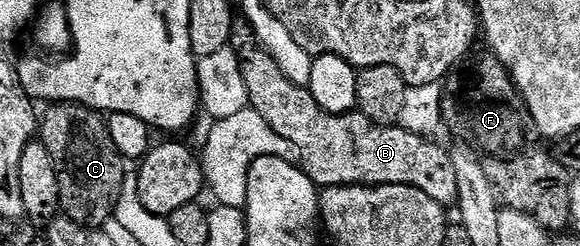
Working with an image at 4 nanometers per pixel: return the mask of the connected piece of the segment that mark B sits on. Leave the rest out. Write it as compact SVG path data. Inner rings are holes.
M246 21L232 22L230 46L239 55L239 64L241 65L241 73L245 77L245 85L247 86L247 102L250 110L261 113L261 117L265 117L265 121L269 126L271 126L281 137L285 137L285 141L289 141L289 145L297 145L303 171L315 182L316 187L326 189L329 187L380 187L381 185L409 185L410 187L416 187L425 193L429 193L429 197L433 197L433 201L437 201L438 203L450 205L450 203L454 204L456 202L458 197L458 187L456 170L453 167L453 161L451 160L451 152L446 146L443 148L442 145L439 144L439 141L436 141L435 139L427 139L424 135L418 135L417 133L409 133L403 127L398 125L394 127L382 127L380 123L375 123L369 117L362 115L362 113L334 115L325 109L321 109L321 105L317 105L317 101L311 96L311 92L308 88L299 87L297 84L294 84L293 81L291 81L289 77L281 71L277 65L277 61L273 59L265 48L260 46L258 40L255 38L254 32L251 30L250 24Z

